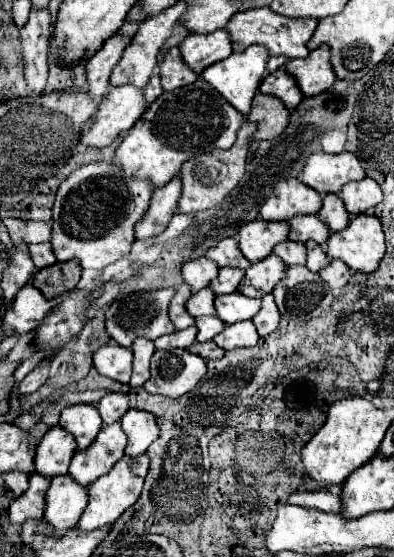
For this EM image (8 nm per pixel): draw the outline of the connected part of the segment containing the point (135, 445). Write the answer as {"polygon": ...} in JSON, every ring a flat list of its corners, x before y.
{"polygon":[[128,410,122,420,122,430,128,436,128,444,124,454,126,456,140,456,146,452,146,448,158,438,158,426,154,422,154,416,144,410]]}

